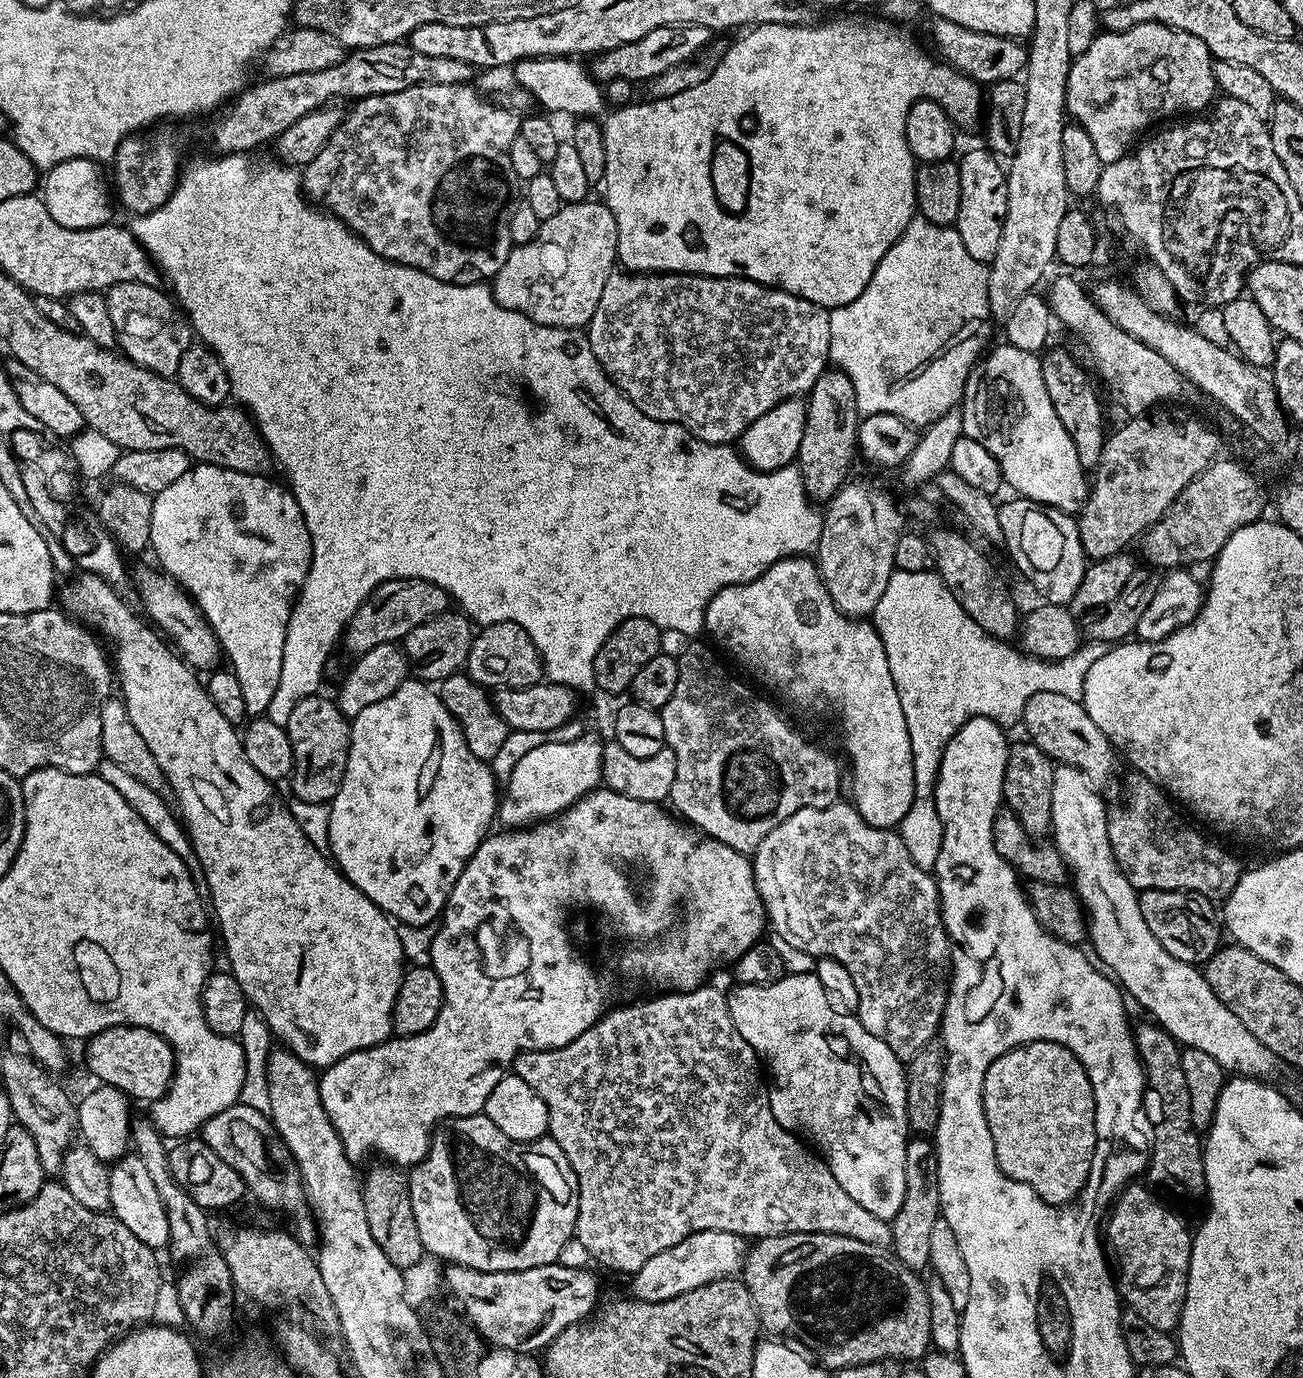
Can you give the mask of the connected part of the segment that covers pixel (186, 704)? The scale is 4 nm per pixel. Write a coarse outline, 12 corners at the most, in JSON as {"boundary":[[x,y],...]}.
{"boundary":[[102,577],[119,695],[273,1037],[393,1035],[397,925],[311,844],[199,675]]}

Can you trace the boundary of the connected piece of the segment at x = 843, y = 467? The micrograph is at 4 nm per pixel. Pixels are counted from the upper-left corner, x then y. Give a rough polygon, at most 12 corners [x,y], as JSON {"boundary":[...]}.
{"boundary":[[829,367],[806,393],[795,463],[808,499],[849,479],[862,417]]}

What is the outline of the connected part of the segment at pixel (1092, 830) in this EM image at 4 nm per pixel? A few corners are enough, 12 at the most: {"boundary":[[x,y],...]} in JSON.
{"boundary":[[1055,765],[1050,840],[1099,963],[1225,1073],[1282,1068],[1197,965],[1150,934],[1109,809]]}

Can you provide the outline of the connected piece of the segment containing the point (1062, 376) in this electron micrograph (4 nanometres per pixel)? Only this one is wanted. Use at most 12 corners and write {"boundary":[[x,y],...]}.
{"boundary":[[1049,347],[1039,359],[1054,414],[1078,462],[1095,469],[1104,412],[1079,362]]}

